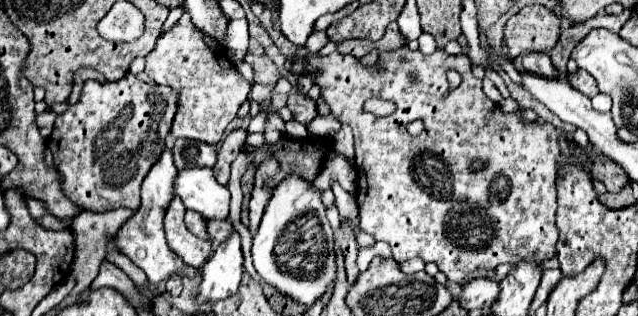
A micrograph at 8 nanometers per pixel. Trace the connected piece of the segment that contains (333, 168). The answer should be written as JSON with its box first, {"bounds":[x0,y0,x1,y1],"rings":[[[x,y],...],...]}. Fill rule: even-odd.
{"bounds":[315,153,357,193],"rings":[[[335,153],[331,161],[327,161],[323,165],[323,171],[319,173],[319,177],[315,179],[315,185],[319,185],[319,189],[329,189],[333,183],[339,183],[343,189],[355,193],[357,191],[357,171],[353,167],[353,163],[349,161],[349,157]]]}

